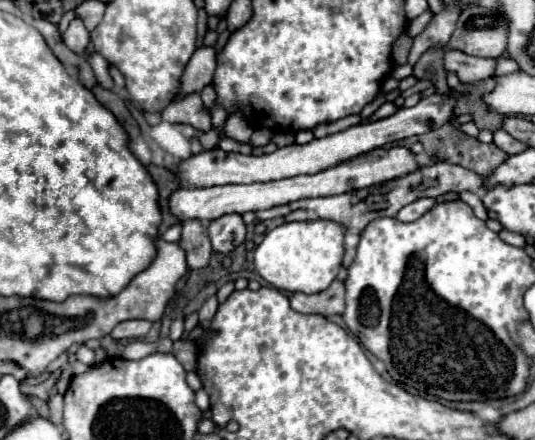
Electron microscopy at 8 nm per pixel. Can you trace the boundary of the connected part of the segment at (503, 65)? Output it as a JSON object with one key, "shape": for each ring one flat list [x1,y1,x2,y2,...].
{"shape":[[505,56,497,58,497,66,495,66,495,74,497,74,497,76,505,76,505,74,513,74,513,72,517,72,517,70,519,70,517,62,513,62,513,60,505,58]]}

